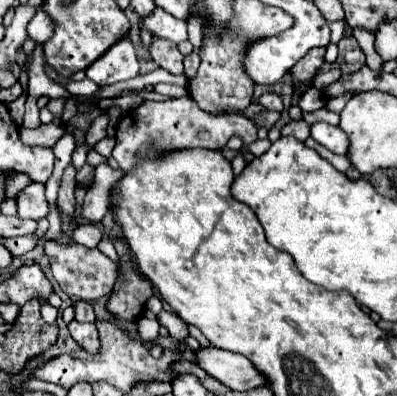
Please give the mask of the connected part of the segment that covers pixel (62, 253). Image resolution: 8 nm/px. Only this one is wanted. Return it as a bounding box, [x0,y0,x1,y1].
[44,241,118,299]

